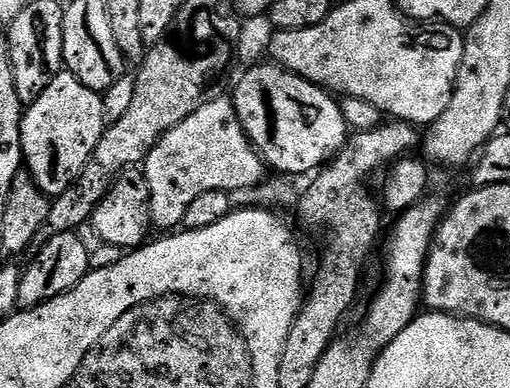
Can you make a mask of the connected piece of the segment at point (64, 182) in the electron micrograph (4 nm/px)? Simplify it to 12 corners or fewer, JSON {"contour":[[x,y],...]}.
{"contour":[[68,72],[21,116],[42,192],[83,172],[106,125],[101,94]]}

